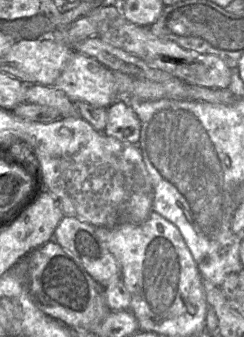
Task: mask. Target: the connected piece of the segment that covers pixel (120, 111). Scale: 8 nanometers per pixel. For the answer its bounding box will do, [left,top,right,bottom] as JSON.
[103,99,141,145]

